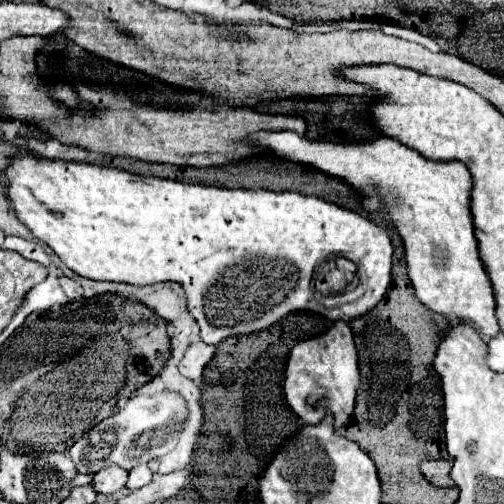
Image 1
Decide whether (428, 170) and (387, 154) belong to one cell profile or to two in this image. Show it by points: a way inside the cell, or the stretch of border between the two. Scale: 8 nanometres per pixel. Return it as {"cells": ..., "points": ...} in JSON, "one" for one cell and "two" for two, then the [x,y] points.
{"cells":"one","points":[[426,170],[418,163]]}

